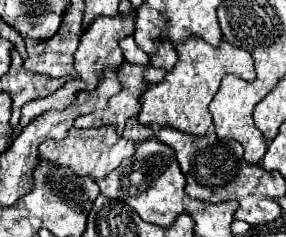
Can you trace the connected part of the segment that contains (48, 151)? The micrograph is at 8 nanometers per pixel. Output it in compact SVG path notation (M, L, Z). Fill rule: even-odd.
M70 128L64 140L40 144L38 158L48 164L66 166L76 176L90 176L92 180L100 180L106 178L124 158L132 158L132 152L134 152L134 144L122 136L116 136L114 128L90 128L90 130Z

